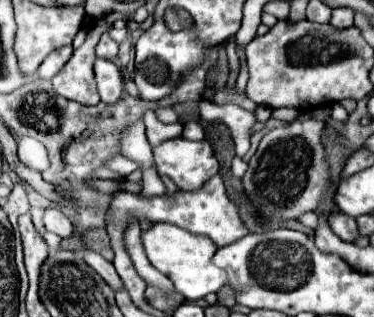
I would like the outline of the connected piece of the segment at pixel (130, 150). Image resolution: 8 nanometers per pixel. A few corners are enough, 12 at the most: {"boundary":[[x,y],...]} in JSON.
{"boundary":[[141,119],[121,131],[121,155],[141,171],[153,153]]}

